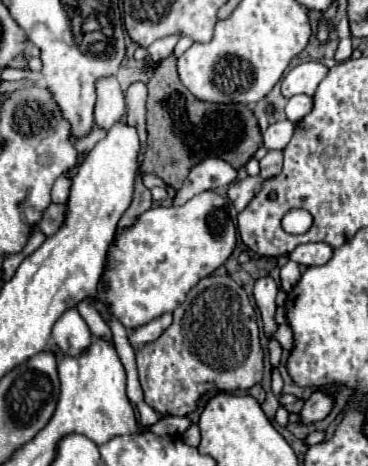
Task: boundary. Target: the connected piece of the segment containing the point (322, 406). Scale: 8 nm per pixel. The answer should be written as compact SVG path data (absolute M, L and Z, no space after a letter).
M317 389L307 401L305 401L305 407L301 411L301 419L305 425L309 423L315 423L315 421L321 421L325 419L331 409L335 407L335 397L329 393L329 391L323 391L323 389Z

